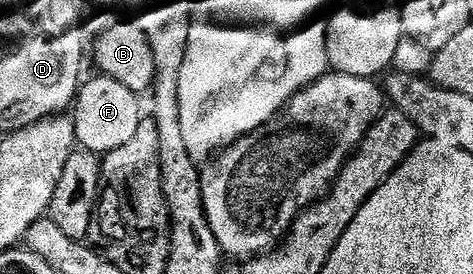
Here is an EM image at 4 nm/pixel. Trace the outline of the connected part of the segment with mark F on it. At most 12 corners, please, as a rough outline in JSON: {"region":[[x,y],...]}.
{"region":[[95,74],[73,105],[78,147],[106,154],[133,138],[140,97]]}

